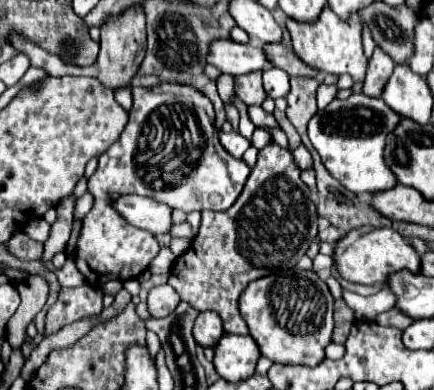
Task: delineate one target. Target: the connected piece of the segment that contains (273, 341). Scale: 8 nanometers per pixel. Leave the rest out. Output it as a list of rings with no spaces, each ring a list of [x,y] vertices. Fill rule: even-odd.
[[[290,269],[252,281],[240,295],[240,313],[250,329],[250,337],[260,349],[260,355],[268,357],[272,363],[316,367],[318,361],[326,357],[324,349],[332,341],[334,329],[334,297],[330,295],[328,285],[314,271]]]

